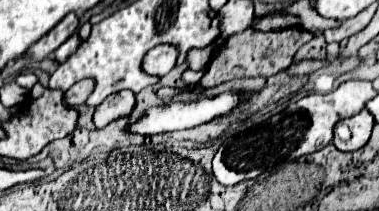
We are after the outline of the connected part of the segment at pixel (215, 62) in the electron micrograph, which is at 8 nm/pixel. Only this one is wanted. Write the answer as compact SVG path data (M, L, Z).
M291 26L291 28L283 28L283 30L269 30L269 32L247 28L239 34L233 34L225 40L225 44L217 50L217 54L207 64L207 70L205 70L203 78L199 80L199 88L207 90L217 84L223 84L227 80L235 80L235 78L257 78L257 76L269 78L269 76L285 70L287 66L291 66L295 52L303 44L307 44L311 38L315 38L315 34L303 30L301 26Z

